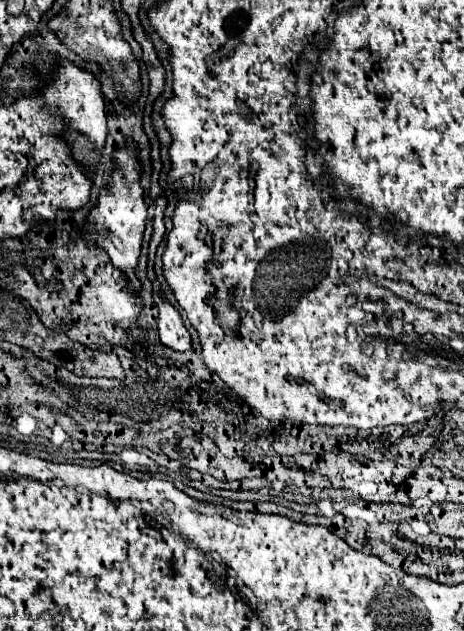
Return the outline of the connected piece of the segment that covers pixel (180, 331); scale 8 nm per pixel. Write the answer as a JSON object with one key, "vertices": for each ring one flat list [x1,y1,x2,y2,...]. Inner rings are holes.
{"vertices":[[151,278,153,282,153,300,159,306,159,316,157,316,157,330,159,330,159,340,161,344,165,344,167,348,185,352,191,348,191,334,187,332,187,328,181,322,179,312,161,298,161,290,159,284]]}

